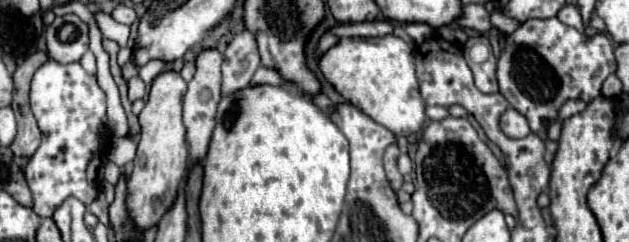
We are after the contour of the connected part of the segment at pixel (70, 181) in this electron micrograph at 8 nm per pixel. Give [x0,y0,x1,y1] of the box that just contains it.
[25,61,109,219]

